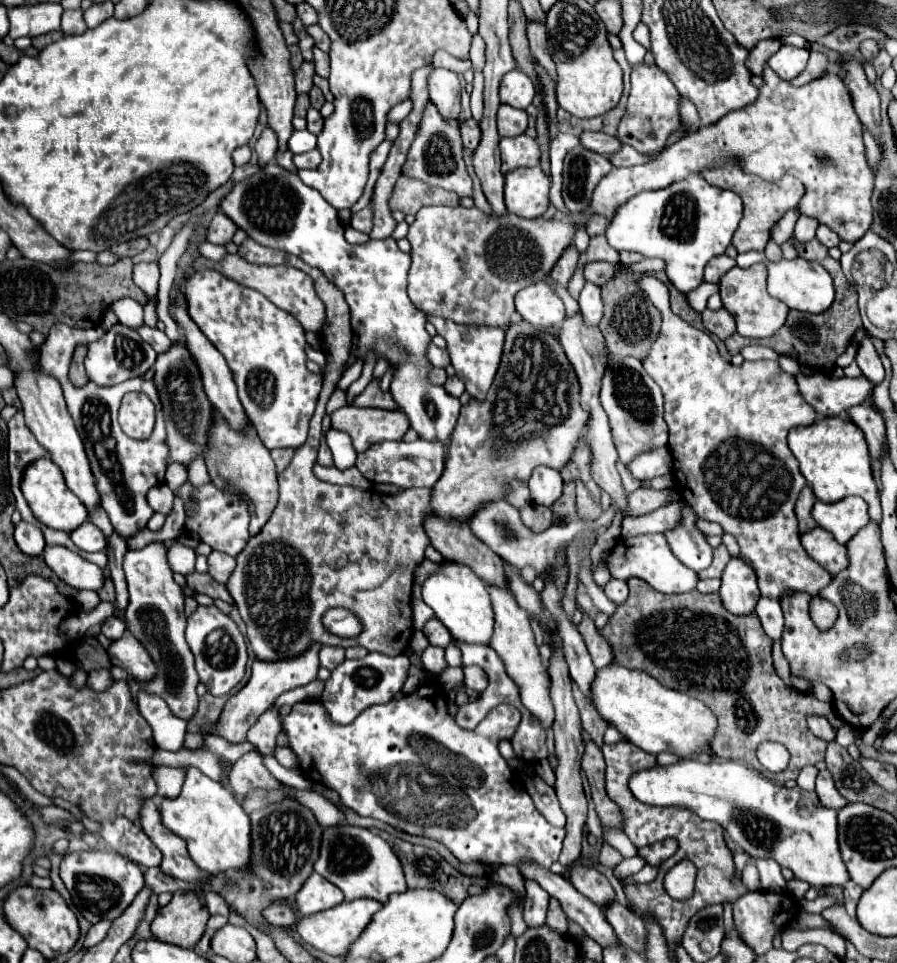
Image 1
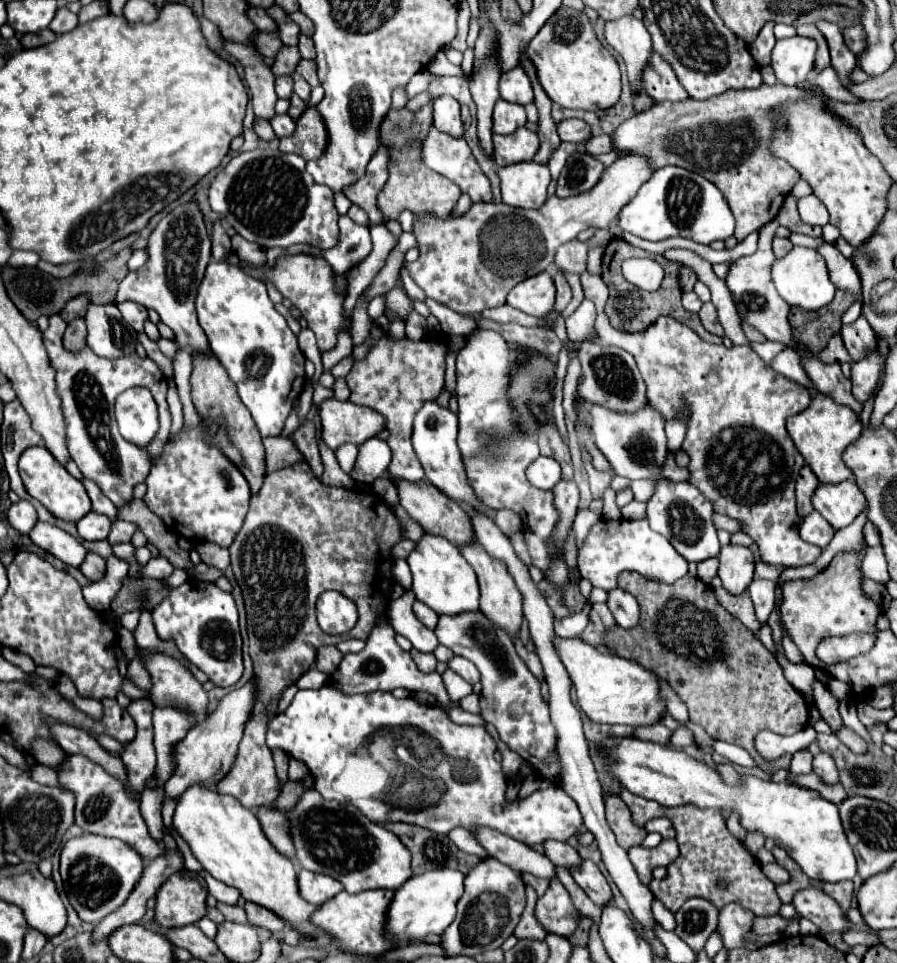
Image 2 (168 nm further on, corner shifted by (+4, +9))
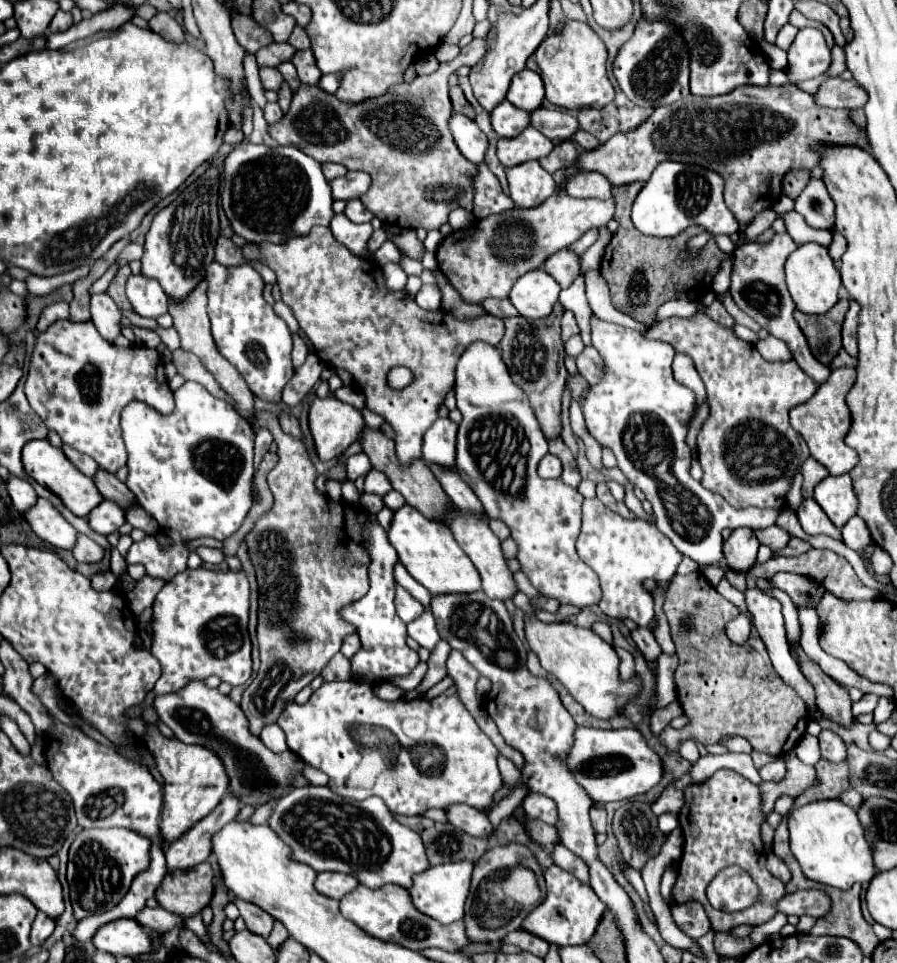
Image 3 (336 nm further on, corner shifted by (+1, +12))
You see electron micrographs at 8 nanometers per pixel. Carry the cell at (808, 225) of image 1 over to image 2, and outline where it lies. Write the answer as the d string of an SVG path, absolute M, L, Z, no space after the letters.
M814 196L800 198L798 200L798 212L800 212L802 222L806 222L806 224L812 224L812 226L828 224L828 210L826 210L826 206Z

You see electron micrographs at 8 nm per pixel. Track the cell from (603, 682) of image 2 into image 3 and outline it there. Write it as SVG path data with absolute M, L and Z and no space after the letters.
M525 615L525 637L531 651L539 657L541 667L551 673L565 689L585 707L585 711L599 719L611 719L617 715L617 709L623 709L633 695L639 693L639 677L629 681L619 679L619 657L615 649L605 643L591 629L577 627L573 623L541 623L537 617Z

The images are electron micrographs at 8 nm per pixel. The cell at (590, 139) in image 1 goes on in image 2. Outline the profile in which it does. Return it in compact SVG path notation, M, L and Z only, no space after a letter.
M576 118L558 122L558 134L560 134L560 140L576 142L576 144L592 138L592 130L588 128L588 124L584 120L576 120Z

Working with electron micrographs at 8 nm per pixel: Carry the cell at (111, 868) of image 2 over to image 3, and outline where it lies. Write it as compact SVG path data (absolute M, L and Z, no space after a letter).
M83 829L69 849L67 881L75 919L85 919L97 911L113 909L129 891L131 881L149 867L151 841L131 829Z

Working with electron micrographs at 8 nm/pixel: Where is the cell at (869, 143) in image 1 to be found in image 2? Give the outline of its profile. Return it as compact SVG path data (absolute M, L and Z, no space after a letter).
M828 66L824 72L812 76L810 82L812 82L814 86L822 88L822 92L824 92L828 98L832 98L832 100L838 100L838 102L844 102L844 104L858 104L858 102L862 102L858 96L854 96L852 92L848 92L846 88L840 86L838 76L834 74L834 68L832 68L832 66Z

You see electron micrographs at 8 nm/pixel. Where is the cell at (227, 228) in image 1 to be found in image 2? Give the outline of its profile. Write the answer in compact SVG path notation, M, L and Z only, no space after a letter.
M220 220L212 224L212 256L216 260L222 260L222 256L230 252L230 236L226 234L224 226Z

